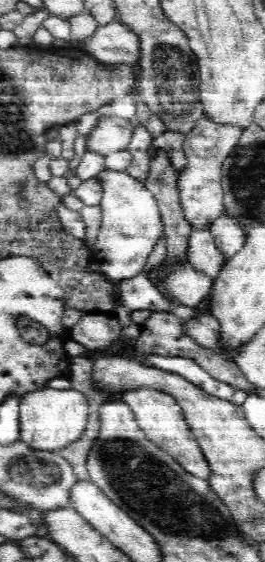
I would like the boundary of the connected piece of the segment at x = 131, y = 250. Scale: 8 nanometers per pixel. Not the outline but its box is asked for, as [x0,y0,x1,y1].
[90,168,164,282]

